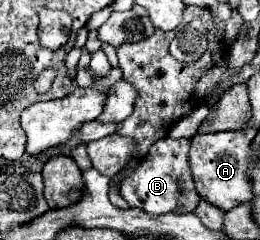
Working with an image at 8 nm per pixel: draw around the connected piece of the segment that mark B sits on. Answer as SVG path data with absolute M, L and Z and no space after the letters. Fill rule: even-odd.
M164 138L160 142L154 142L150 152L144 156L140 166L134 170L132 176L124 178L120 184L120 194L122 198L134 206L142 208L150 214L164 214L164 212L174 212L178 208L184 208L186 212L194 212L196 208L196 188L194 188L194 178L188 166L188 150L190 150L190 140L180 138ZM178 180L184 180L184 186L178 186Z

